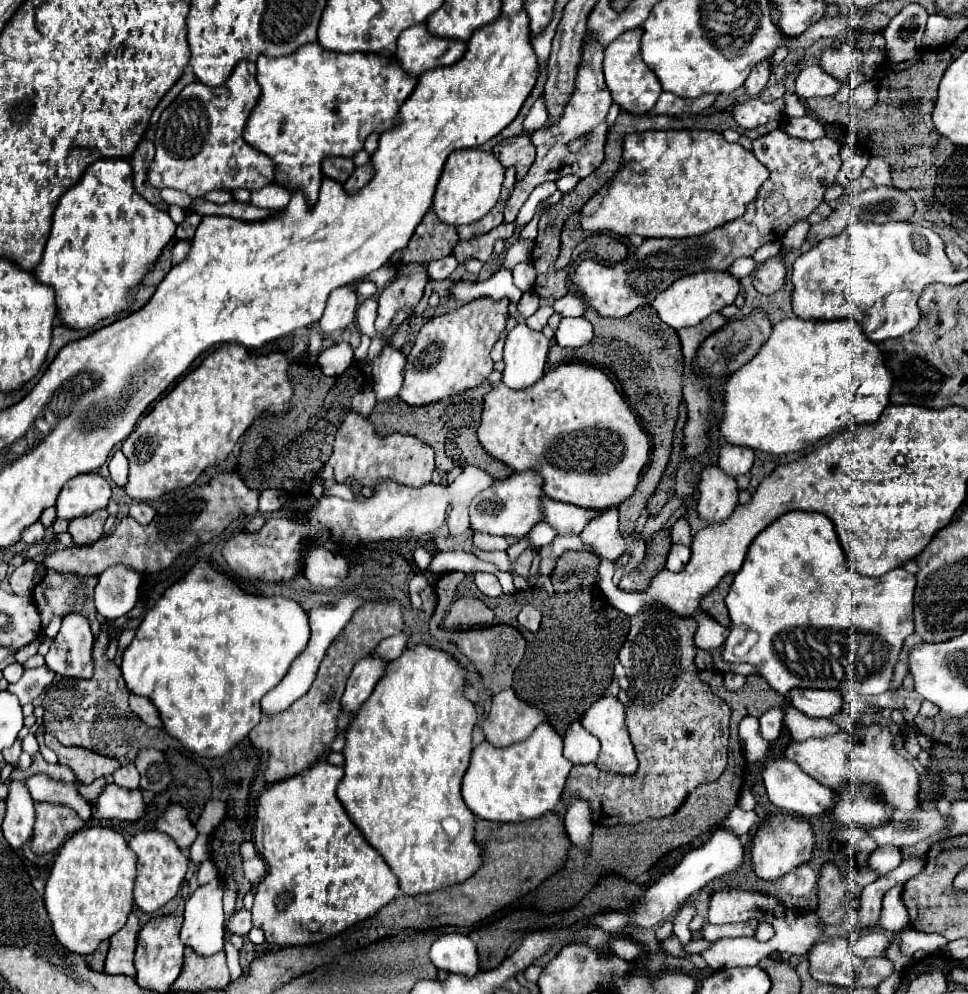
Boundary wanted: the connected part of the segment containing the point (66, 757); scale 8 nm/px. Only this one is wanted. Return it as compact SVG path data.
M50 732L44 734L44 742L56 752L58 764L68 766L82 784L92 784L96 778L110 776L120 768L120 762L116 762L114 758L106 758L84 748L62 746Z

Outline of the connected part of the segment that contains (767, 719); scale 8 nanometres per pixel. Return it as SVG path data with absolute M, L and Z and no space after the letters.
M774 706L760 716L760 732L766 740L776 740L783 729L784 706Z

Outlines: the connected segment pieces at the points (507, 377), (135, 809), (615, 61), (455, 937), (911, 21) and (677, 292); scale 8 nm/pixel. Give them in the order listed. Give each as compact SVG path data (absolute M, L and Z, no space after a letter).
M518 324L516 328L512 328L508 332L508 338L506 338L506 344L504 344L504 364L506 364L506 368L502 372L502 382L508 388L514 388L514 390L532 386L544 374L548 350L550 350L550 340L542 332L530 330L526 324Z
M116 784L104 788L94 804L96 818L116 818L126 822L136 822L144 816L146 804L140 790L124 790Z
M642 28L628 30L620 38L616 38L612 44L608 44L608 48L604 50L604 76L606 76L606 84L612 92L612 100L622 110L628 110L630 114L650 112L654 108L660 92L662 92L660 80L644 64L644 60L640 56L640 38L642 38L642 34L644 34Z
M444 934L440 936L430 950L430 960L438 970L446 970L462 976L478 974L478 954L476 944L464 934Z
M908 4L890 20L886 30L882 32L886 38L888 62L906 62L908 58L916 56L916 52L920 50L926 20L928 12L920 4Z
M726 272L720 274L690 274L680 278L680 282L674 282L668 290L660 292L658 298L654 298L652 306L660 314L660 320L672 328L682 326L696 326L706 316L720 312L724 306L732 304L738 296L738 280Z

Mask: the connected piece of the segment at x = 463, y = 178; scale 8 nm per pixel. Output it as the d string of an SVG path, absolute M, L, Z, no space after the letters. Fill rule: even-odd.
M478 148L452 152L444 164L444 172L438 180L436 194L434 194L434 210L438 218L452 226L472 224L484 218L498 202L502 178L504 178L504 168L494 154L482 152Z

